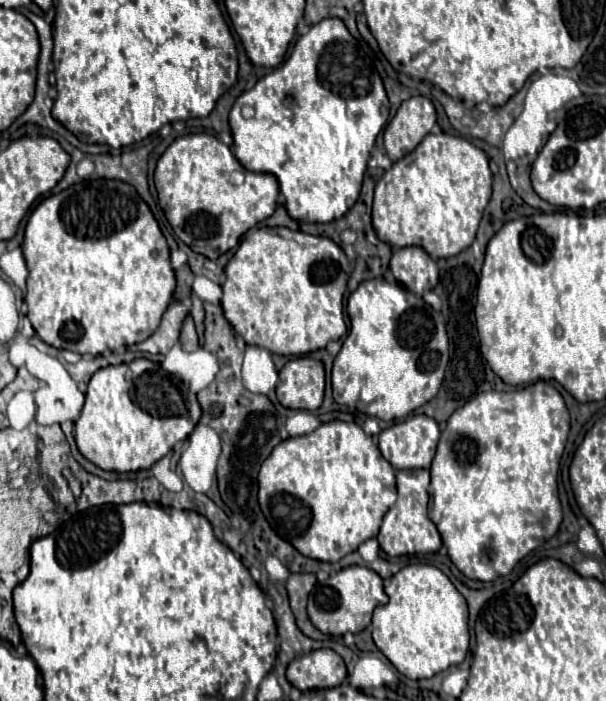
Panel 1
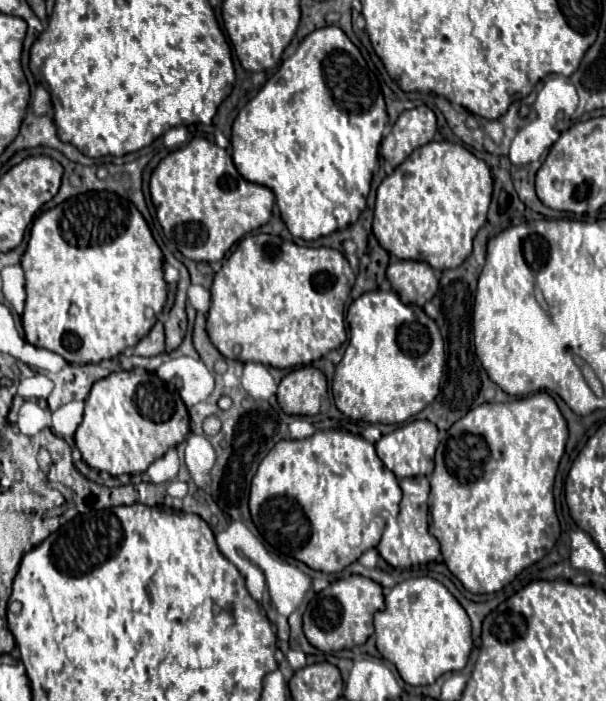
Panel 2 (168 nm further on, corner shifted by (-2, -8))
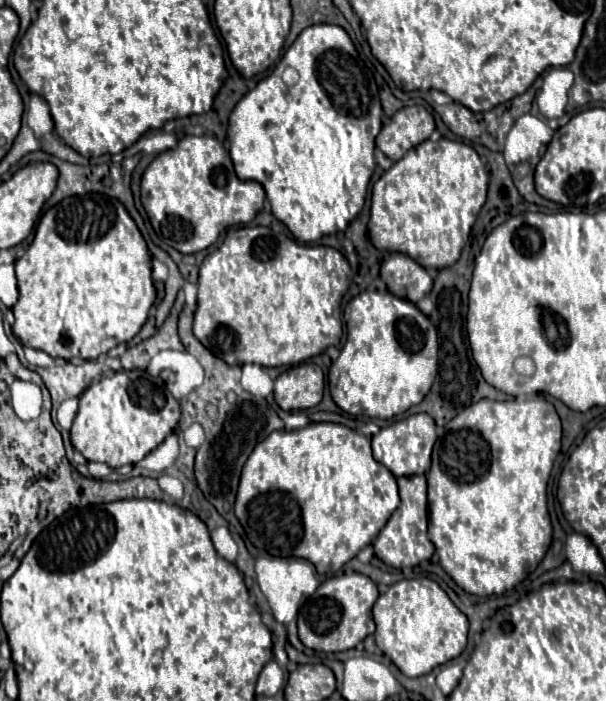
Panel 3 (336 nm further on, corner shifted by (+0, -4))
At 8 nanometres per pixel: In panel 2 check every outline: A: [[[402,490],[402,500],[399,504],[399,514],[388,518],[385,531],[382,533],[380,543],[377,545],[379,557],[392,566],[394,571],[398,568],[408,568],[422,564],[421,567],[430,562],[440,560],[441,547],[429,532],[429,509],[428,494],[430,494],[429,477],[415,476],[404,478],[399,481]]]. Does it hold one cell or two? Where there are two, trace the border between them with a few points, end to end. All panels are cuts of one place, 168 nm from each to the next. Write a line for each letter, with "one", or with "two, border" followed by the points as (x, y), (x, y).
A: one

